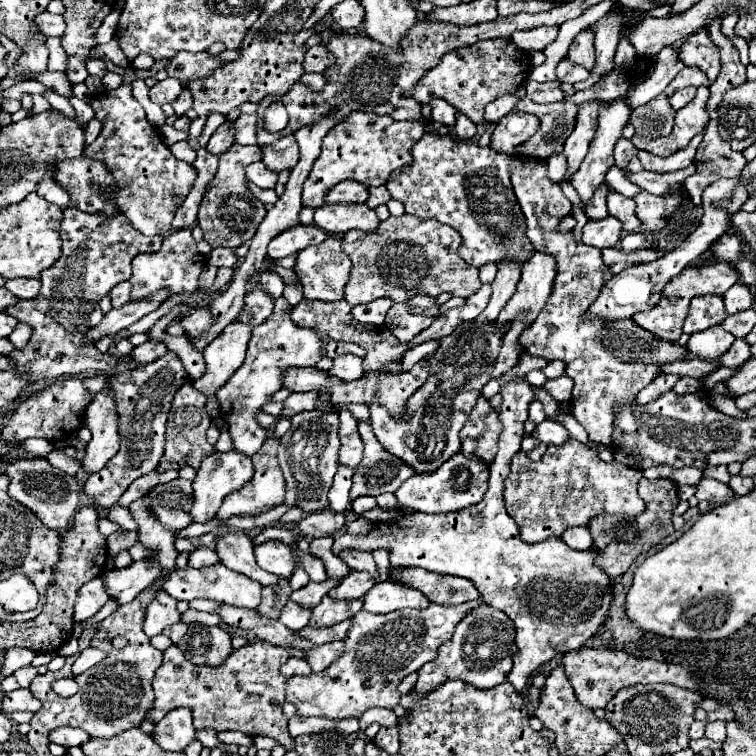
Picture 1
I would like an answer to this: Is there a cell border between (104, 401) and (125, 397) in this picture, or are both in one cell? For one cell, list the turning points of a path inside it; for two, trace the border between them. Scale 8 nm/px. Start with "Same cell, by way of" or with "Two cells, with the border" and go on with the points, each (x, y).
Two cells, with the border (91, 474), (103, 469), (104, 465), (118, 453), (120, 448), (120, 416), (117, 414), (114, 390), (110, 389), (110, 384)

